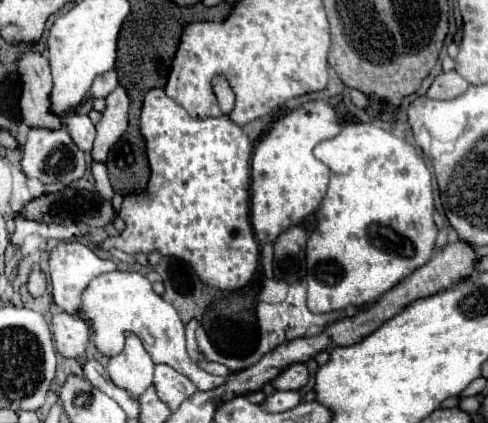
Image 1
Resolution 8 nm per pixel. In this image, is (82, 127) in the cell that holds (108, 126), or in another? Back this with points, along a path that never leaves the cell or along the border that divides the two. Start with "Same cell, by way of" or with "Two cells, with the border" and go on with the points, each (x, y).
Two cells, with the border (89, 156), (90, 152), (92, 152), (93, 150), (93, 145), (95, 142), (96, 124)

